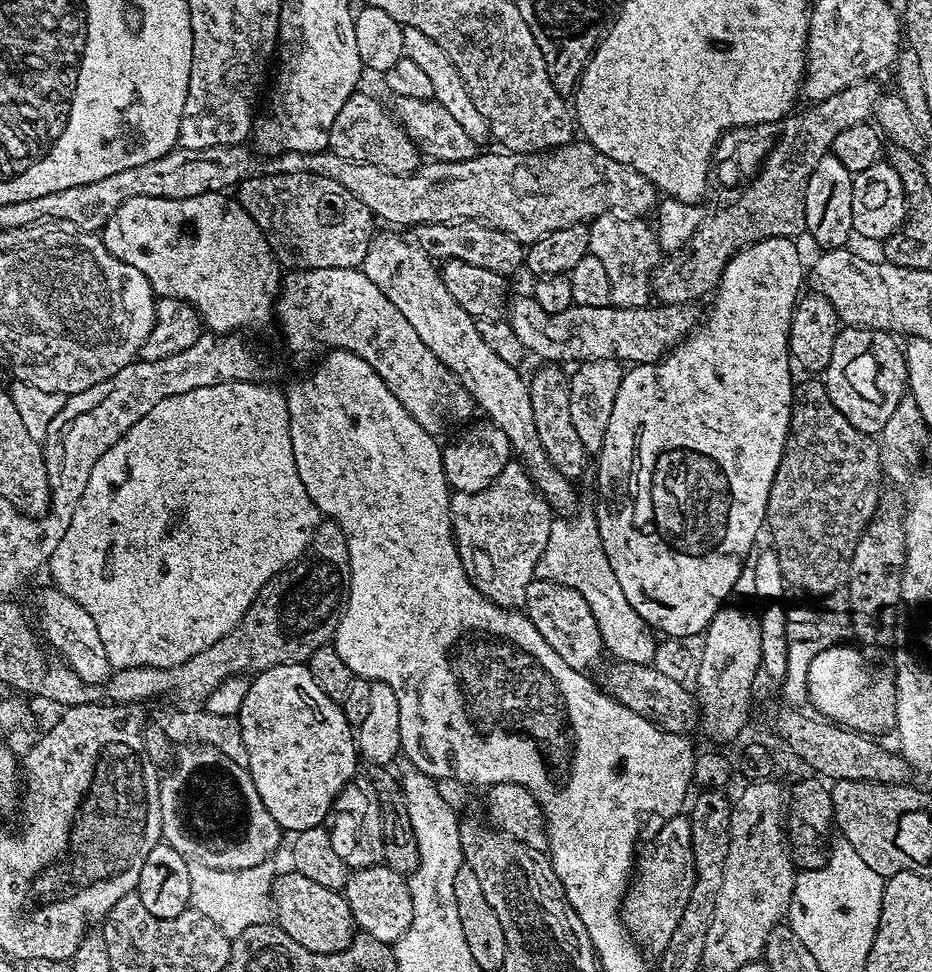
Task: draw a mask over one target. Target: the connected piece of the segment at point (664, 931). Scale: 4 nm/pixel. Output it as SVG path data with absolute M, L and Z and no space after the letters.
M684 814L675 816L657 828L660 829L653 834L652 841L639 849L634 861L634 875L624 893L624 903L620 905L620 919L633 940L648 954L659 954L670 946L670 937L686 910L696 877L689 817Z

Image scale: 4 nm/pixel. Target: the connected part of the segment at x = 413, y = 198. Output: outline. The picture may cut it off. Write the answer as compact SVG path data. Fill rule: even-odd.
M573 142L564 144L561 148L557 148L550 152L538 152L535 154L525 154L522 152L510 152L500 150L496 152L488 152L478 154L473 160L445 160L443 162L429 163L423 170L412 173L411 176L399 176L398 174L390 174L386 170L378 170L378 166L370 166L362 162L354 162L346 158L338 158L338 154L330 151L323 152L283 152L281 156L262 156L257 154L251 147L244 144L235 144L234 146L210 146L206 150L190 150L189 148L174 147L166 154L162 154L162 158L154 158L154 162L146 162L137 168L127 168L118 174L110 174L110 178L102 178L104 184L100 184L100 188L96 188L96 182L90 182L92 188L85 188L84 192L80 192L80 204L72 204L72 208L68 208L68 204L64 204L64 216L80 216L80 220L84 220L84 226L81 232L99 233L106 226L106 222L111 216L116 215L118 206L122 206L122 202L126 202L130 198L142 198L149 196L150 198L170 198L171 200L185 200L186 198L198 198L207 192L218 192L221 194L227 193L229 190L235 189L243 180L247 180L250 176L277 176L278 174L302 174L309 172L310 174L318 174L334 178L340 186L346 186L346 190L350 190L350 194L354 194L354 198L358 198L361 202L372 211L373 217L385 220L388 224L409 224L415 226L417 224L450 224L453 222L479 222L488 224L492 228L502 230L506 234L510 234L522 245L530 245L538 242L538 238L546 238L550 234L554 234L554 230L559 228L569 228L575 224L584 224L596 219L603 212L615 212L623 210L625 212L635 212L637 214L648 214L655 209L658 203L658 189L653 186L647 178L642 174L638 174L638 170L634 170L630 166L622 166L622 162L614 162L614 158L606 158L606 154L602 154L593 144L587 142Z

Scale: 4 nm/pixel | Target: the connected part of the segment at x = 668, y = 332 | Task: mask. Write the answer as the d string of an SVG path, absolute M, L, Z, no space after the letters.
M528 294L507 301L506 319L525 351L542 358L541 361L567 364L576 360L575 363L581 364L587 360L617 359L637 365L654 364L687 340L702 316L696 308L699 307L692 304L657 303L647 308L617 308L612 304L578 306L573 303L566 310L549 316L538 306L535 295Z

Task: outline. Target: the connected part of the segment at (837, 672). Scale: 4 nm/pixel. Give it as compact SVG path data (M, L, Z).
M837 642L831 648L823 648L808 667L808 704L816 707L825 721L862 732L873 738L883 737L883 732L891 733L896 726L896 686L897 681L888 676L880 676L872 681L868 668L864 665L865 653L859 647L851 648L845 642Z

